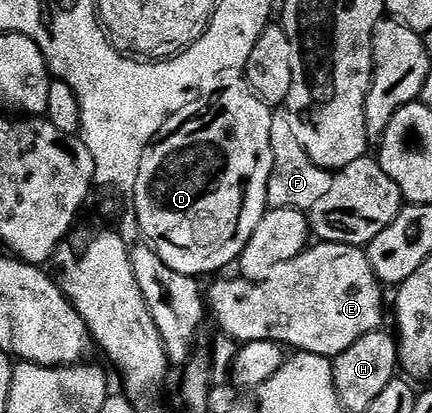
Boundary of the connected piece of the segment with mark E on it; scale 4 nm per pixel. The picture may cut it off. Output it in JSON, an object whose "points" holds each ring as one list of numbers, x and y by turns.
{"points":[[318,242,307,247,296,258,276,266,263,280,218,280,208,288,208,308,218,324,242,344,257,340,271,340,290,350,336,357,348,346,360,342,364,334,372,334,383,327,382,291,384,285,372,270,366,248,357,244,328,244]]}

